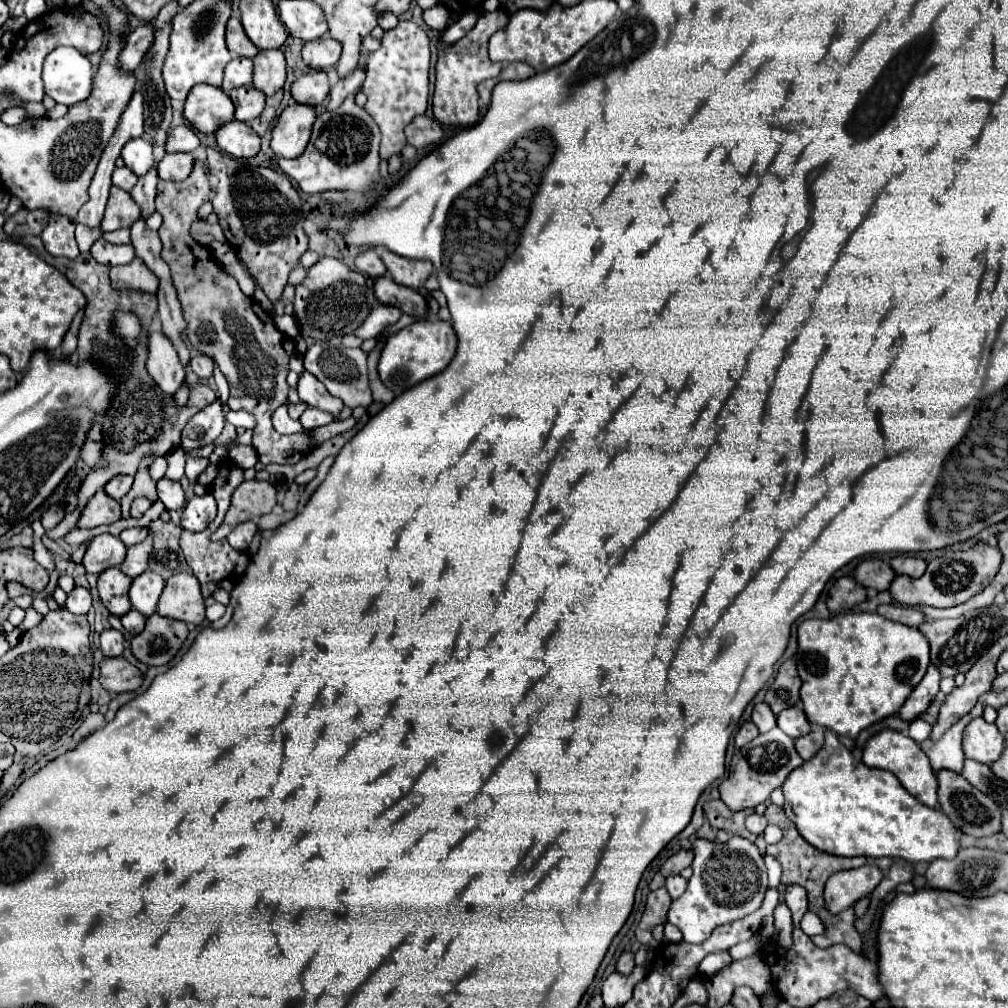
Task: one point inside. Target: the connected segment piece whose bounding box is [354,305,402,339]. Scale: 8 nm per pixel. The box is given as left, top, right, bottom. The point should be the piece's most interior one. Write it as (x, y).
(384, 315)

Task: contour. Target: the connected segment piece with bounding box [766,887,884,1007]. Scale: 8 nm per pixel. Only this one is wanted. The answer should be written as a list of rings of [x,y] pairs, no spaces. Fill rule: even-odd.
[[[786,887],[784,902],[790,907],[794,919],[794,945],[792,949],[780,949],[780,947],[770,949],[774,953],[766,957],[772,969],[773,984],[776,985],[780,981],[780,988],[774,989],[781,993],[779,994],[781,999],[790,1001],[790,1005],[794,1007],[812,1007],[820,999],[826,999],[842,989],[854,989],[868,1001],[878,1001],[884,997],[884,989],[878,981],[878,967],[870,959],[866,959],[864,955],[856,955],[844,945],[832,945],[828,949],[820,949],[800,929],[800,919],[808,911],[806,891],[802,891],[800,887]]]

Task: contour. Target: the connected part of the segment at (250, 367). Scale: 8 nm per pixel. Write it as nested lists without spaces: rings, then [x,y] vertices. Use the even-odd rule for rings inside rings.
[[[200,163],[194,165],[194,171],[186,181],[158,181],[156,211],[164,217],[162,227],[158,229],[162,239],[162,259],[172,271],[172,281],[182,303],[184,319],[188,323],[188,339],[194,347],[212,357],[228,379],[228,407],[250,411],[256,417],[258,425],[254,429],[252,445],[258,451],[260,463],[298,463],[312,451],[310,437],[305,432],[291,437],[278,435],[270,423],[270,415],[276,411],[276,407],[286,403],[288,395],[286,375],[290,353],[286,351],[286,335],[278,333],[272,321],[266,321],[270,315],[266,315],[254,299],[248,299],[240,291],[234,277],[218,269],[218,263],[212,259],[206,247],[198,245],[190,237],[190,225],[198,221],[196,211],[202,203],[208,201],[208,197],[210,183]]]

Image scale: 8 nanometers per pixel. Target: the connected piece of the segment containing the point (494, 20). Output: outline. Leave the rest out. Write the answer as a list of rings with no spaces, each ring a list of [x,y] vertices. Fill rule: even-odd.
[[[496,9],[492,13],[484,13],[480,15],[476,27],[464,35],[460,41],[456,41],[454,45],[442,47],[440,45],[440,59],[436,65],[436,91],[432,97],[432,105],[434,105],[434,117],[446,125],[472,125],[478,119],[478,83],[494,77],[500,73],[502,65],[494,65],[488,59],[488,39],[492,33],[496,33],[498,29],[506,27],[508,23],[508,13],[502,9]]]

